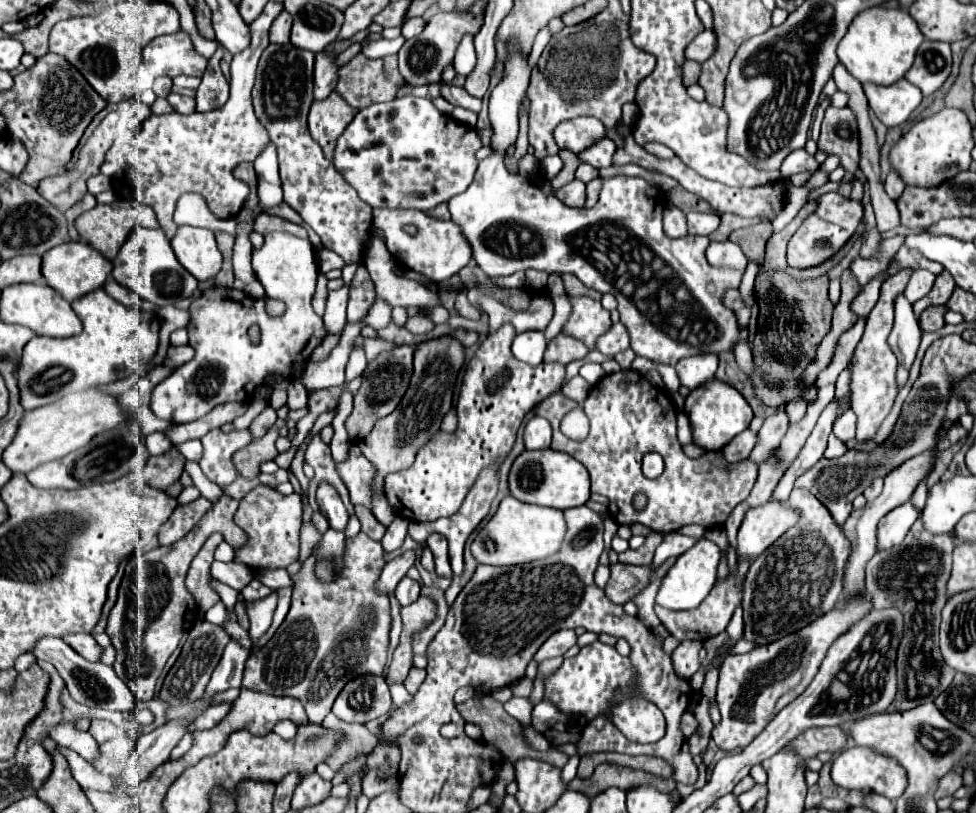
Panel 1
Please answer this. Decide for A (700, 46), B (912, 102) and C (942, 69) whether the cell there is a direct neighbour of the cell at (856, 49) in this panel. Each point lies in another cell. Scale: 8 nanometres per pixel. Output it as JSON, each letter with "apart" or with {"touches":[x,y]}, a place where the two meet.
{"A":"apart","B":{"touches":[884,85]},"C":{"touches":[914,57]}}

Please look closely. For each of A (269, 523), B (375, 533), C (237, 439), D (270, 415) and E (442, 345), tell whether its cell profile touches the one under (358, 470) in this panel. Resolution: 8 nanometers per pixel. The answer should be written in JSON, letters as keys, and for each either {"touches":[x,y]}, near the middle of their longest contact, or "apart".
{"A":"apart","B":{"touches":[362,506]},"C":"apart","D":"apart","E":{"touches":[374,473]}}

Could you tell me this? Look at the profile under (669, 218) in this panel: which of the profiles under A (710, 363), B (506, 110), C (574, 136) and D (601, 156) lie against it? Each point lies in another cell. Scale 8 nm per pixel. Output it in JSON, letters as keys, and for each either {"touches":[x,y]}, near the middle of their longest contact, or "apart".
{"A":"apart","B":{"touches":[663,228]},"C":"apart","D":"apart"}

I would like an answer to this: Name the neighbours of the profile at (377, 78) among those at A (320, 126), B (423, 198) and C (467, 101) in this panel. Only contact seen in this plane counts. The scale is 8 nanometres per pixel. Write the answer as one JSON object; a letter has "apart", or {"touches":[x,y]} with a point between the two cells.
{"A":{"touches":[345,100]},"B":{"touches":[379,102]},"C":"apart"}

